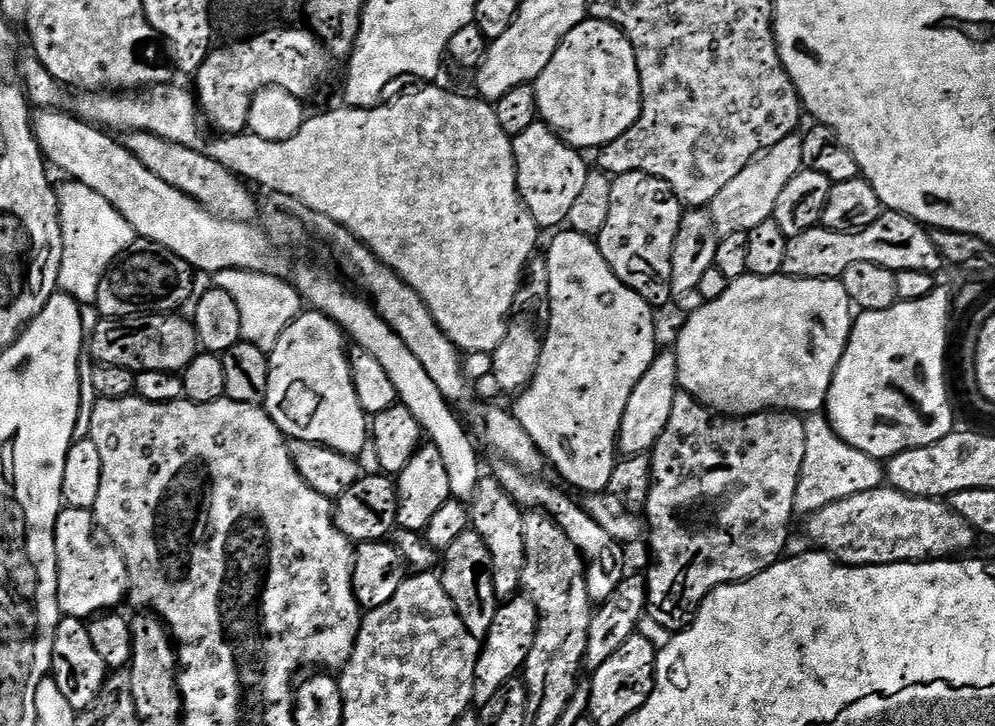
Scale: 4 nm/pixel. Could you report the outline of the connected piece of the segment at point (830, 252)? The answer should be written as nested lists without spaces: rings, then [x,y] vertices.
[[[885,210],[874,222],[861,232],[835,232],[823,226],[806,230],[806,234],[789,236],[786,259],[782,262],[783,275],[799,280],[835,280],[843,277],[854,262],[874,262],[874,266],[886,266],[894,273],[902,270],[922,270],[939,273],[945,260],[931,241],[931,231],[914,218],[895,210]]]

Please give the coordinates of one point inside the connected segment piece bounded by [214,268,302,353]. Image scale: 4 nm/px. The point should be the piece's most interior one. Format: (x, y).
(267, 304)

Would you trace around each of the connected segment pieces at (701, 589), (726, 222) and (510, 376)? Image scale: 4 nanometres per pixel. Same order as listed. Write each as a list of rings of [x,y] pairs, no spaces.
[[[677,391],[676,397],[674,398],[674,407],[670,410],[670,422],[666,422],[666,430],[662,430],[662,438],[658,438],[658,442],[655,446],[653,446],[650,455],[652,458],[652,489],[650,490],[648,501],[646,502],[646,506],[643,511],[646,513],[646,528],[648,531],[646,541],[648,540],[649,546],[652,547],[653,564],[652,569],[650,569],[649,572],[646,572],[646,579],[648,581],[648,607],[646,609],[646,614],[650,618],[654,618],[654,622],[658,622],[662,626],[666,626],[666,630],[670,630],[675,634],[684,631],[685,628],[692,625],[692,623],[696,620],[696,615],[702,606],[702,602],[718,586],[722,586],[723,584],[737,584],[740,580],[749,580],[751,576],[762,574],[767,568],[777,564],[778,561],[780,561],[785,555],[784,547],[788,544],[788,527],[791,526],[792,520],[794,521],[794,513],[796,511],[796,507],[794,506],[794,494],[798,494],[798,478],[802,474],[802,464],[806,458],[806,430],[804,429],[804,420],[794,412],[778,412],[773,410],[770,412],[759,412],[753,416],[746,416],[743,418],[733,418],[731,416],[721,415],[717,415],[714,418],[710,409],[708,409],[704,404],[699,404],[699,402],[694,399],[690,393]]]
[[[800,134],[782,138],[778,146],[770,146],[761,156],[754,157],[750,166],[746,166],[746,170],[742,170],[742,174],[737,174],[722,189],[722,194],[714,198],[710,211],[714,218],[714,226],[720,231],[721,236],[739,232],[748,233],[754,230],[754,226],[759,226],[760,223],[772,219],[774,206],[782,194],[782,189],[789,184],[790,178],[794,178],[794,174],[798,174],[804,167],[802,162],[803,141],[803,135]]]
[[[537,254],[528,261],[528,270],[514,298],[512,314],[508,318],[508,333],[491,352],[491,379],[504,392],[519,394],[525,392],[538,370],[538,358],[542,358],[542,346],[550,326],[550,270],[547,259]]]

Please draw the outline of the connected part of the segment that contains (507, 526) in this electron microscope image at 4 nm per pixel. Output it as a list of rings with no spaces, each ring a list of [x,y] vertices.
[[[481,475],[478,482],[478,490],[474,490],[470,501],[470,528],[479,534],[482,542],[486,542],[486,550],[490,550],[490,566],[494,574],[494,592],[496,599],[503,602],[512,600],[521,591],[522,588],[522,570],[526,570],[526,546],[522,539],[522,522],[524,521],[524,512],[520,505],[506,494],[502,482],[498,482],[495,475]]]

